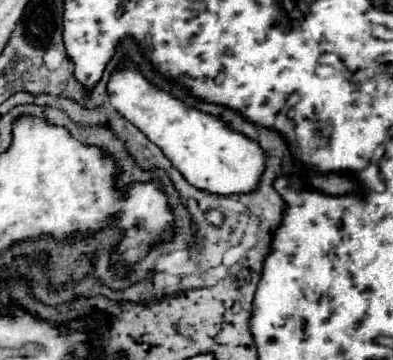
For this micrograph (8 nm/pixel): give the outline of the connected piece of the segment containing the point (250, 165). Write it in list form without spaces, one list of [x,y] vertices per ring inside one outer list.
[[[125,61],[111,73],[107,93],[109,103],[163,151],[193,187],[215,195],[248,193],[257,189],[265,171],[263,149],[257,141],[231,129],[223,119],[203,113],[153,85],[131,61]]]

